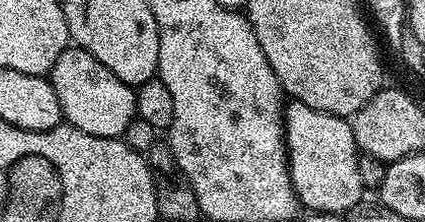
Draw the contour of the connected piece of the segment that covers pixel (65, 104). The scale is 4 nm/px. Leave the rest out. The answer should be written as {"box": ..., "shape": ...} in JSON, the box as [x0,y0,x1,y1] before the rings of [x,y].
{"box":[48,47,135,138],"shape":[[[67,47],[50,69],[48,80],[56,91],[56,99],[60,99],[60,111],[65,124],[88,131],[88,135],[121,138],[126,128],[134,122],[135,90],[116,79],[116,75],[112,75],[112,71],[108,71],[100,59],[88,55],[88,51]]]}

